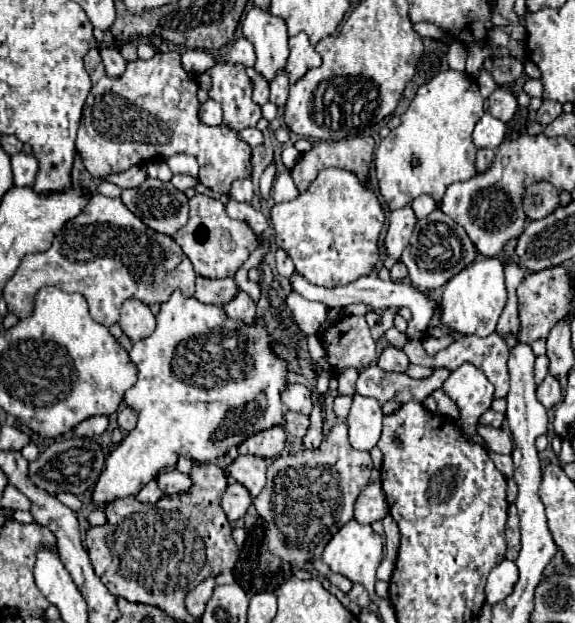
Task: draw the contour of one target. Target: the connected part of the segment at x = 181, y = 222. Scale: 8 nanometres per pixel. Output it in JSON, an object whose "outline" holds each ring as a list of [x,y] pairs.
{"outline":[[[147,178],[137,188],[127,188],[121,194],[123,204],[155,232],[173,236],[187,224],[187,198],[171,182]]]}

